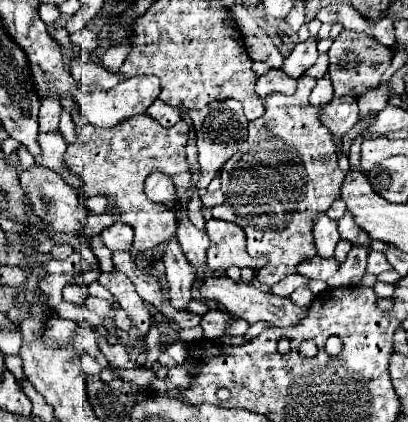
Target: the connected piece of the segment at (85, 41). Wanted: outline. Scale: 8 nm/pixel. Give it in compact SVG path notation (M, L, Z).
M81 29L81 31L75 31L75 33L71 33L69 35L69 39L71 39L71 43L75 45L75 47L79 47L79 49L85 49L85 51L95 51L97 49L97 33L95 31L91 31L91 29Z

